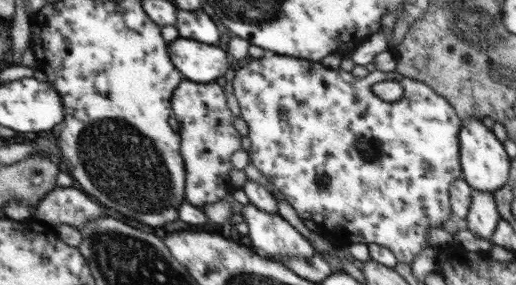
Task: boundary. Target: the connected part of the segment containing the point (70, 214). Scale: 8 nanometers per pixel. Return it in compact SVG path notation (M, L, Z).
M56 186L41 199L34 218L46 225L64 223L79 230L85 223L104 215L102 207L92 201L84 191L74 186Z

